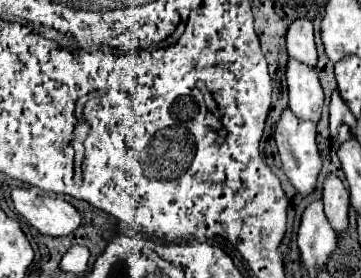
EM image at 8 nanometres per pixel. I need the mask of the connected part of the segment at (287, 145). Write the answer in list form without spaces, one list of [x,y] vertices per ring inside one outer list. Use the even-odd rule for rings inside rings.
[[[286,107],[282,111],[278,123],[276,123],[274,141],[276,141],[276,147],[278,147],[280,159],[282,159],[284,173],[288,175],[290,183],[296,187],[296,191],[300,195],[310,195],[314,191],[314,183],[316,183],[318,173],[320,173],[320,167],[322,167],[322,159],[320,159],[318,149],[316,149],[316,123],[298,119],[290,111],[290,107]]]

